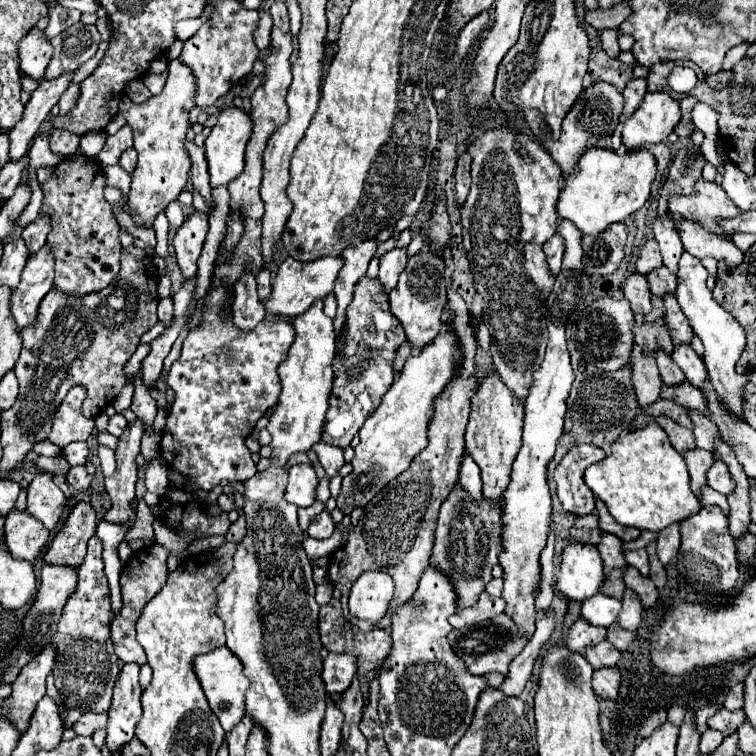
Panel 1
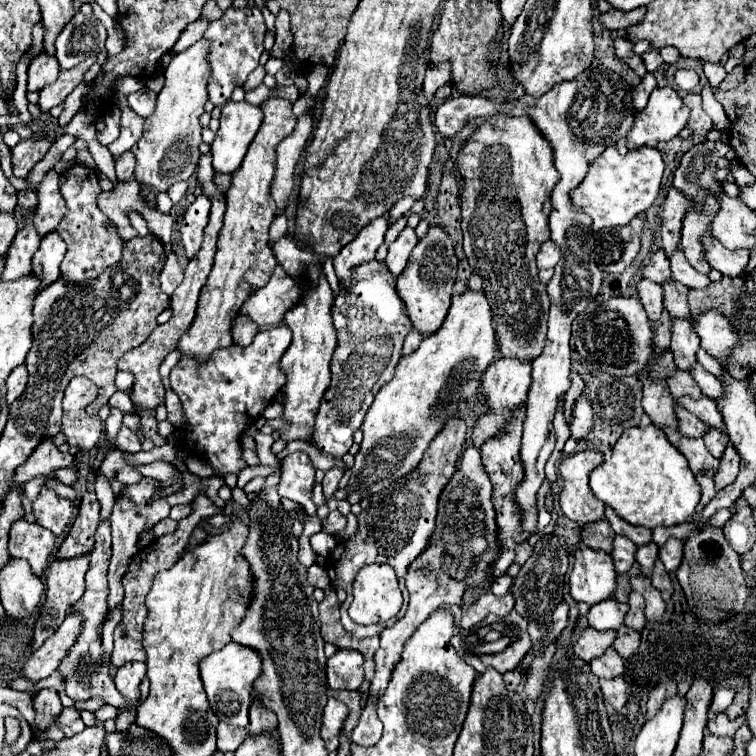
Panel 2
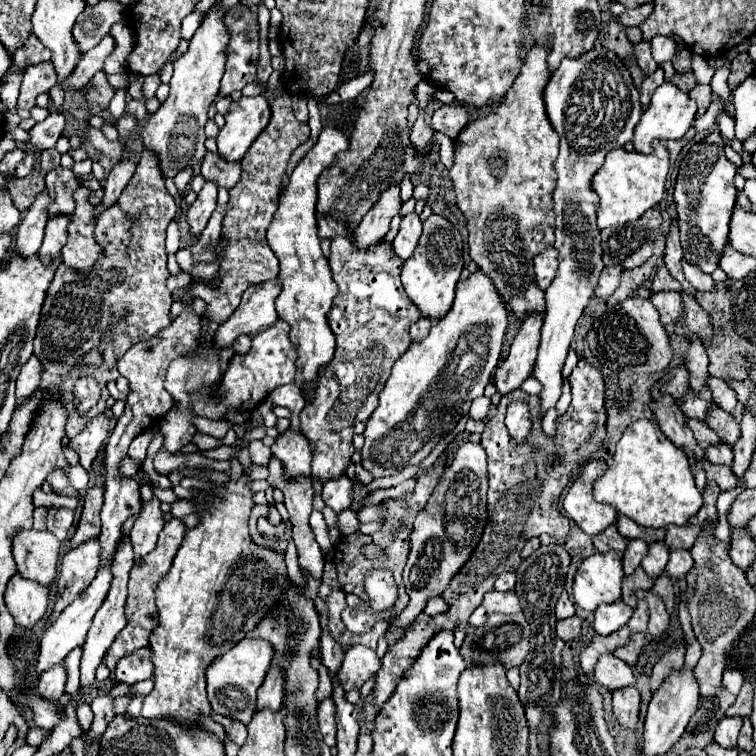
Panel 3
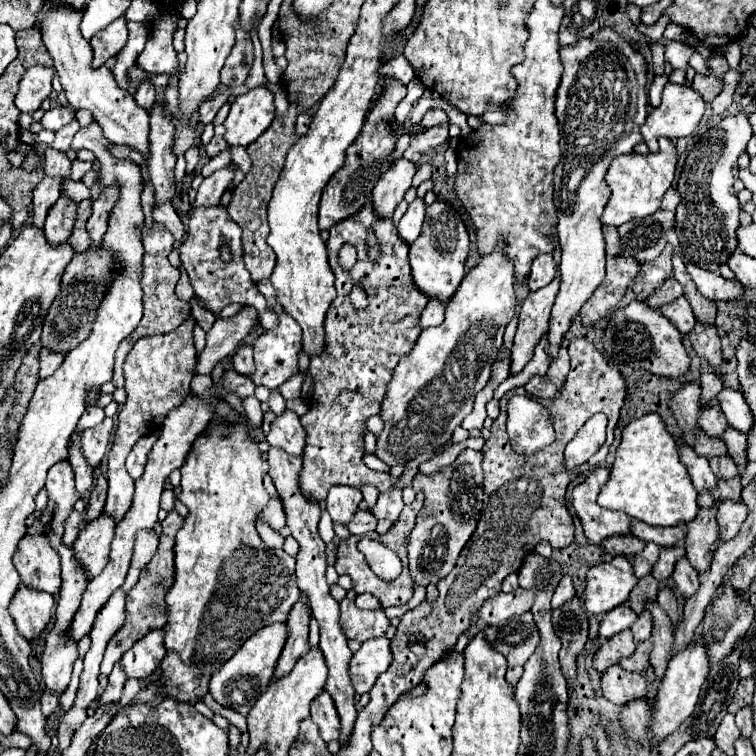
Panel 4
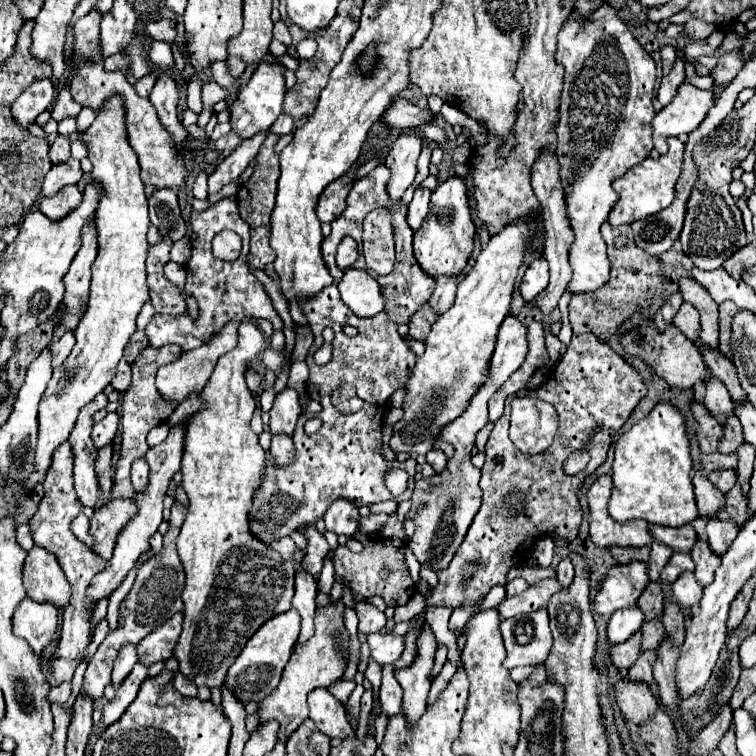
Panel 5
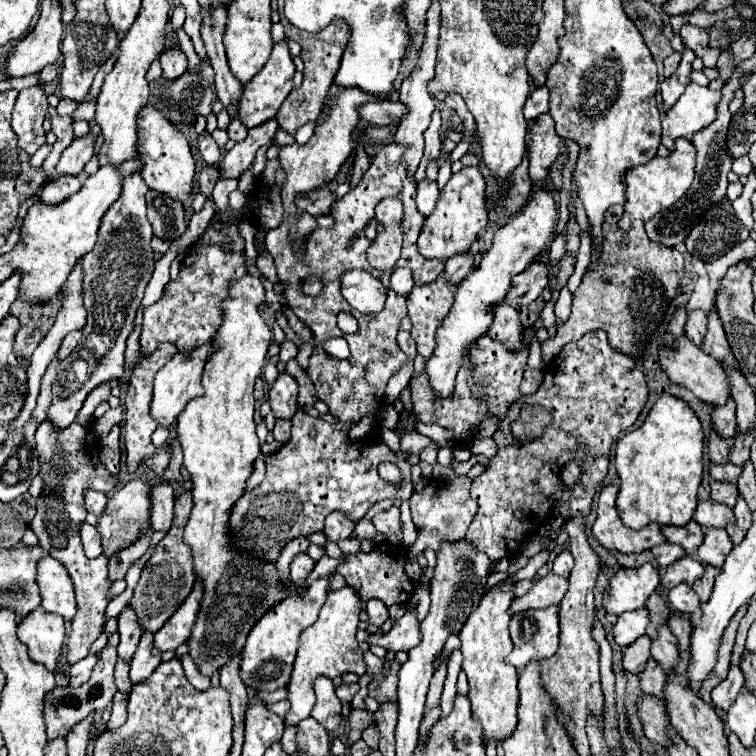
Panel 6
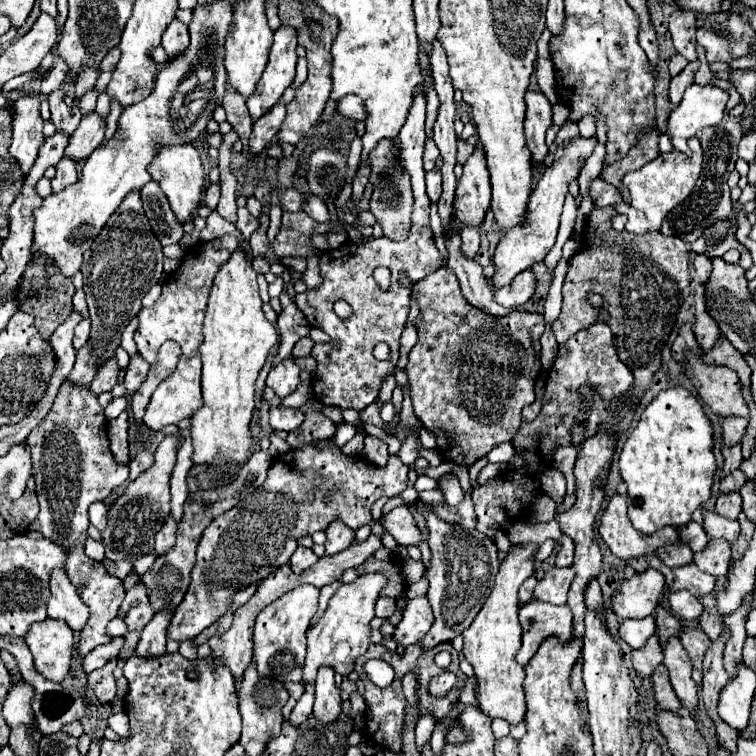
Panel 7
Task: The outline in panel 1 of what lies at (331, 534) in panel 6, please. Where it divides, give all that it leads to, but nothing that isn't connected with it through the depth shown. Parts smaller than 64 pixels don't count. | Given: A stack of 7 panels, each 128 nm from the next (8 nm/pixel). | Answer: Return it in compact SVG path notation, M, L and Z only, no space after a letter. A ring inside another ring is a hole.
M322 442L314 444L312 450L316 452L318 462L320 462L322 468L326 470L326 474L328 474L330 478L336 476L338 470L340 470L340 466L344 464L344 450L342 450L342 448L336 448L336 446L332 446L332 444L330 444L330 446L328 446L328 444L322 444Z

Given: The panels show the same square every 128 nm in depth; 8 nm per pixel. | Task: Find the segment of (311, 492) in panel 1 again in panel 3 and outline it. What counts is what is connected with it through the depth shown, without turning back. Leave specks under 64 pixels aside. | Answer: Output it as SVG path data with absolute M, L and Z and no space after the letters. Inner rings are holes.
M288 428L282 436L276 438L276 444L272 446L272 454L274 458L280 460L284 468L284 476L288 476L288 480L294 480L298 476L310 476L312 452L308 440L300 432ZM314 510L314 512L310 514L310 528L312 528L312 532L314 532L314 536L316 536L316 542L320 544L322 552L328 554L328 552L332 550L332 542L330 542L330 538L328 538L328 526L326 526L326 522L324 522L322 512Z

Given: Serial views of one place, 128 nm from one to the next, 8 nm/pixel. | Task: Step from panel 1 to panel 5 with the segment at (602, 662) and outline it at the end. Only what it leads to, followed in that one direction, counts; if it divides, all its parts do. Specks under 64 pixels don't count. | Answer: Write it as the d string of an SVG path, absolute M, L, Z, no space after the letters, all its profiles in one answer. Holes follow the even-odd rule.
M632 680L616 682L614 700L618 702L618 708L624 714L624 718L632 720L634 724L642 724L658 708L654 694L648 690L648 684L644 682L632 682Z

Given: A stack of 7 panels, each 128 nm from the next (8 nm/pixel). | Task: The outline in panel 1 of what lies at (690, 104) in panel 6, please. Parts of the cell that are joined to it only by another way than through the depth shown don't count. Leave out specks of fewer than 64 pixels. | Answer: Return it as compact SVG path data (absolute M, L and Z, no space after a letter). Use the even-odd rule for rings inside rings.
M646 92L640 108L624 122L622 144L638 150L646 142L666 142L668 134L680 122L680 106L666 92Z

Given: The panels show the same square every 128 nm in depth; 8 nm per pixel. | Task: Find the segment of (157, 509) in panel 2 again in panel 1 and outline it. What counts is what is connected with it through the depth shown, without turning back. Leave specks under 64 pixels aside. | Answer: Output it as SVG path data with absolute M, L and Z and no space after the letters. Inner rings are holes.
M142 420L128 424L128 432L118 438L116 446L116 472L106 478L106 492L110 494L112 508L106 514L108 522L134 524L136 510L130 506L136 484L136 456L140 454L140 438L144 434Z

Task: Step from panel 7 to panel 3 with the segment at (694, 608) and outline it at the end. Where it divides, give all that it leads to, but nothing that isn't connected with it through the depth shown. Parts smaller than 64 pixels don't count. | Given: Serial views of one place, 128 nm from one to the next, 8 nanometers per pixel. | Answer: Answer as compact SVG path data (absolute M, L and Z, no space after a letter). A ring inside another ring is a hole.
M684 548L670 550L670 560L666 564L666 572L670 576L674 576L674 578L682 578L682 576L686 576L690 572L692 564L694 564L694 560L692 560L688 550L684 550Z

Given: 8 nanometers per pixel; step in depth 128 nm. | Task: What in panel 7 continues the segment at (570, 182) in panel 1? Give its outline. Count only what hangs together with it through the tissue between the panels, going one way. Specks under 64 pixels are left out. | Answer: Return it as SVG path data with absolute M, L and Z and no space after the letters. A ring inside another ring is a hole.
M692 138L688 140L688 148L690 154L682 154L682 152L668 152L668 154L660 154L658 158L654 158L652 162L648 162L646 166L628 172L624 176L624 186L630 190L630 202L622 202L616 206L618 214L626 214L628 222L626 222L626 230L634 232L634 234L646 234L650 230L658 230L662 220L666 218L666 214L676 208L676 204L684 202L698 176L702 170L702 148L700 148L700 140Z

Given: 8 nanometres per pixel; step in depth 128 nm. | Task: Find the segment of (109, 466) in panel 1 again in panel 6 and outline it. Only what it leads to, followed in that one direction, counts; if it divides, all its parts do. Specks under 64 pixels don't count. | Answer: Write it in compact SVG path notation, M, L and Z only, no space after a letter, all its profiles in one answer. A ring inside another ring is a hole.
M246 274L242 280L232 282L230 298L224 300L224 322L212 338L218 350L206 362L202 376L204 396L190 400L176 424L194 500L190 520L184 528L184 542L192 548L194 574L204 588L200 612L188 638L188 654L204 676L212 676L228 660L238 656L254 624L272 606L290 596L288 584L280 580L274 562L238 552L230 538L230 510L244 494L246 482L254 472L254 462L262 454L254 432L252 392L266 364L272 340L272 330L258 312L258 306L264 302L264 286L256 276Z

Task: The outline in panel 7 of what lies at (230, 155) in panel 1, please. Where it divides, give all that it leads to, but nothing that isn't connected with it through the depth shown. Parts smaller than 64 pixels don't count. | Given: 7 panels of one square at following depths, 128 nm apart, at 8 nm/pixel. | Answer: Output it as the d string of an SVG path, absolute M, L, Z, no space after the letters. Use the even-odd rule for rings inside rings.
M280 26L274 32L274 44L270 50L270 60L266 70L256 84L252 96L248 96L246 106L252 120L264 116L284 94L284 90L294 82L296 76L296 30L290 26Z

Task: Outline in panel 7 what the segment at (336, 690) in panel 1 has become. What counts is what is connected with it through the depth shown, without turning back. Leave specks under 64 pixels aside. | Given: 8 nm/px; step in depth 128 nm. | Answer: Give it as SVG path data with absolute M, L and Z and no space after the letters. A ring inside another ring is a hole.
M418 596L412 600L408 598L402 620L394 630L394 640L404 648L418 644L424 638L424 634L430 630L432 622L434 618L432 618L432 608L428 604L428 598L426 596Z

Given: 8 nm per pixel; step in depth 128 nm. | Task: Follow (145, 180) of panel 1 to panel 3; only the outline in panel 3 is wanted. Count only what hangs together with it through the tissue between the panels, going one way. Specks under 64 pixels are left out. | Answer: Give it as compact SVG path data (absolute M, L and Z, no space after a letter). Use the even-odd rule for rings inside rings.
M220 2L208 10L206 18L202 20L202 26L196 30L194 38L190 40L188 52L178 58L174 66L174 74L170 80L170 94L150 116L142 130L142 146L146 150L152 150L158 156L158 164L164 178L174 178L178 172L186 168L196 168L204 154L204 124L208 122L208 106L216 100L220 80L224 74L224 62L226 62L226 46L228 46L228 30L224 26L224 12L218 12Z

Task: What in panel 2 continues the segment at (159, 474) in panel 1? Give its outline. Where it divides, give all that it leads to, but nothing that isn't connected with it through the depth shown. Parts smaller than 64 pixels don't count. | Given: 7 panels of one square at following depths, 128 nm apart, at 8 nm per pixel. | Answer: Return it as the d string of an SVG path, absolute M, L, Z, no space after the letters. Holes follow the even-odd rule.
M144 477L138 484L134 484L134 486L126 486L124 492L126 492L136 504L146 504L146 502L152 498L156 486L158 486L158 480Z

